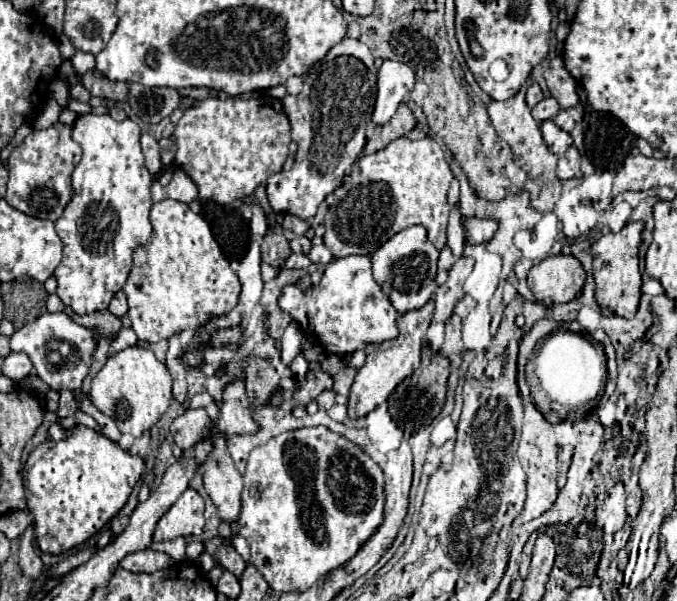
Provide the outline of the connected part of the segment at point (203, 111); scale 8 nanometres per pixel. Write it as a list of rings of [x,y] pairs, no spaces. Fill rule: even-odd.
[[[209,97],[209,99],[197,102],[183,113],[183,117],[179,119],[175,127],[173,139],[177,143],[175,163],[195,181],[199,189],[199,199],[229,205],[235,199],[253,195],[257,185],[265,183],[269,175],[283,169],[283,163],[289,153],[291,129],[289,129],[289,119],[279,99],[273,99],[273,97],[249,97],[249,99]]]

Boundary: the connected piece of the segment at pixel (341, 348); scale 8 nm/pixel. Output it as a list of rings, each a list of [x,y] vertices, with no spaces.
[[[367,255],[333,259],[325,267],[321,283],[311,285],[305,291],[301,291],[299,283],[285,285],[279,295],[279,307],[293,321],[297,321],[301,329],[311,333],[329,355],[351,355],[357,349],[365,349],[367,343],[383,343],[399,335],[399,315],[373,279],[371,259]]]

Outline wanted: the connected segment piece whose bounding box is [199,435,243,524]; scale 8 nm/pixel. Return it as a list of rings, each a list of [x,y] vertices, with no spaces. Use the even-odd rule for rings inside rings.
[[[225,435],[215,439],[211,455],[207,455],[207,459],[199,465],[199,471],[203,475],[203,487],[213,499],[221,521],[229,524],[235,521],[241,512],[243,477],[227,453]]]

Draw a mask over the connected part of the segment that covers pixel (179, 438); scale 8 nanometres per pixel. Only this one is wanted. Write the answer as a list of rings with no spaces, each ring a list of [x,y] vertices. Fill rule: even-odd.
[[[187,409],[171,423],[171,435],[183,451],[187,451],[191,443],[199,443],[199,439],[203,439],[203,431],[207,431],[207,415],[209,413],[205,409]]]

